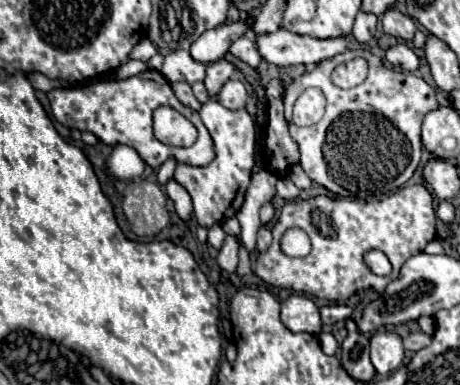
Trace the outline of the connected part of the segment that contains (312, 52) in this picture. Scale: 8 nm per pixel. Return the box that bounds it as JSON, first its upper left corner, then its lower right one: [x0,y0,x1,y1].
[255,27,347,67]

